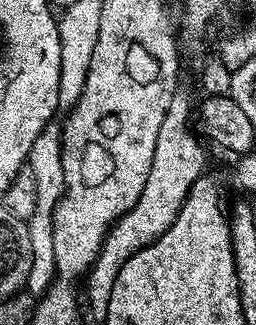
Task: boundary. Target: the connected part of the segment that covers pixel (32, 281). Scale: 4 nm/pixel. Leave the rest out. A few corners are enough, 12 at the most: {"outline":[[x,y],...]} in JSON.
{"outline":[[62,129],[33,141],[28,167],[36,210],[28,221],[32,270],[25,291],[38,298],[56,270],[54,211],[66,192]]}

